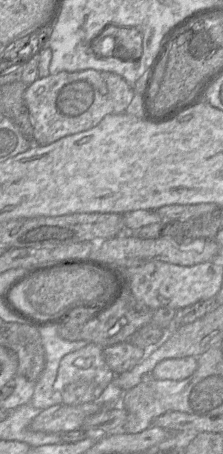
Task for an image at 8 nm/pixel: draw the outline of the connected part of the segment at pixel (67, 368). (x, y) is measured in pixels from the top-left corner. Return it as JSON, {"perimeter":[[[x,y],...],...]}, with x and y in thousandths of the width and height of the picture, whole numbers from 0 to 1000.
{"perimeter":[[[390,756],[386,762],[296,780],[274,791],[242,857],[274,870],[278,885],[305,892],[453,883],[466,874],[507,879],[520,866],[543,866],[502,861],[502,839],[516,828],[466,791],[462,767],[422,756]]]}

